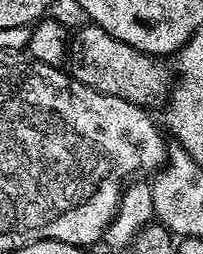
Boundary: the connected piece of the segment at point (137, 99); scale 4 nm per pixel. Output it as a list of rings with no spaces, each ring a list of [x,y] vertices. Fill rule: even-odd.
[[[85,24],[75,31],[71,39],[66,70],[71,77],[98,92],[125,98],[136,106],[152,108],[155,102],[160,102],[163,98],[165,101],[170,94],[170,80],[166,78],[170,70],[160,62],[163,61],[159,57],[142,54],[139,50],[130,48],[130,44],[110,36],[101,26]]]

